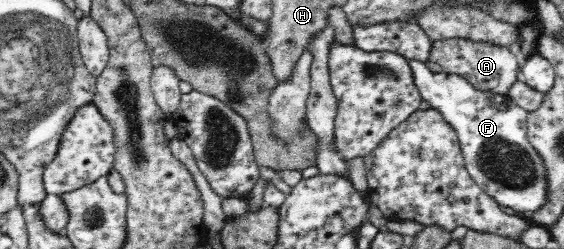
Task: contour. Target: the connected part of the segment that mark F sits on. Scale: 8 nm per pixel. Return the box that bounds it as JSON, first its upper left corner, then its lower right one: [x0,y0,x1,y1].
[409,60,546,215]

